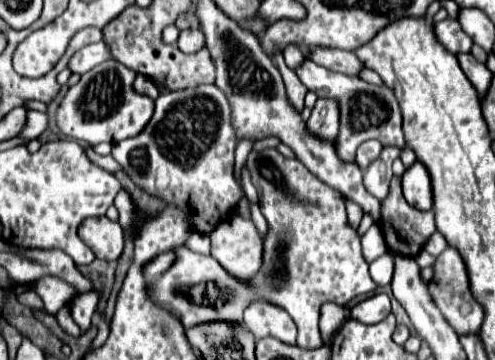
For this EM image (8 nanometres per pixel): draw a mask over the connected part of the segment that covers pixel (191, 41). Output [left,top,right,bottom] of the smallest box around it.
[177,30,205,54]

